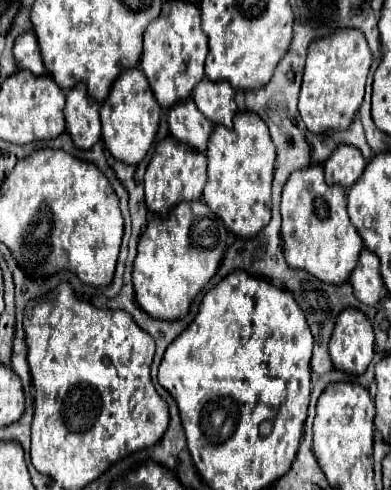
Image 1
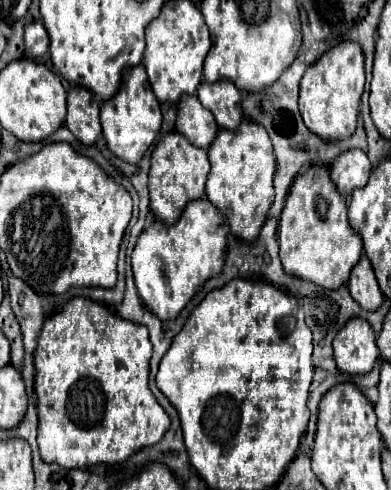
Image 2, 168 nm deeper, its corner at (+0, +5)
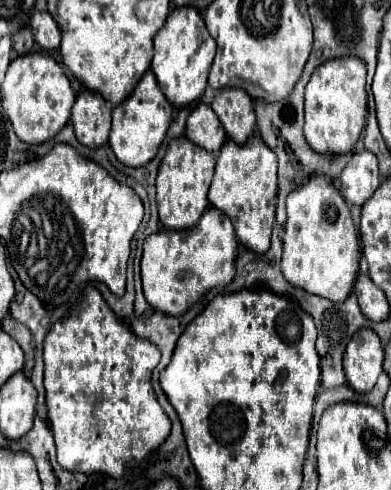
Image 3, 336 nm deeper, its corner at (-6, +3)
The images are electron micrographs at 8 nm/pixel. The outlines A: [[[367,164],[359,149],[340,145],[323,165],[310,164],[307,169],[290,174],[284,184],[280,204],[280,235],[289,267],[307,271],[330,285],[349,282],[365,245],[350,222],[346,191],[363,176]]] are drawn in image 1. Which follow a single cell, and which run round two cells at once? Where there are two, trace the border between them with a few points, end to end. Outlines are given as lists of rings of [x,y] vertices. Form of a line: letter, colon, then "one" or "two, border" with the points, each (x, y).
A: two, border (323, 165), (324, 178), (330, 184), (338, 184), (346, 190)

